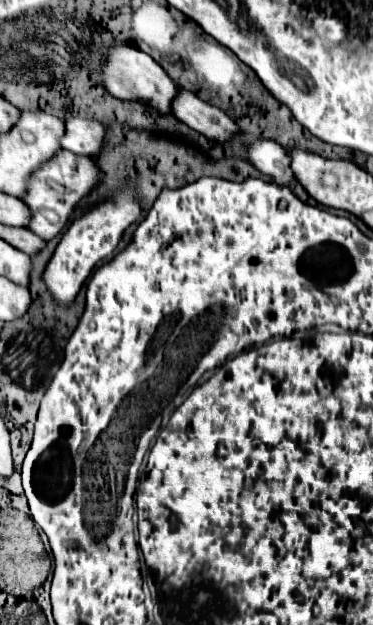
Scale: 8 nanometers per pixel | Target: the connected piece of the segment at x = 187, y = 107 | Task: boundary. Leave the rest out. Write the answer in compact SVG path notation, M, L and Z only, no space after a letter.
M177 88L171 112L189 128L201 132L203 136L215 142L225 142L239 130L237 124L223 110L207 104L197 94L185 88Z

